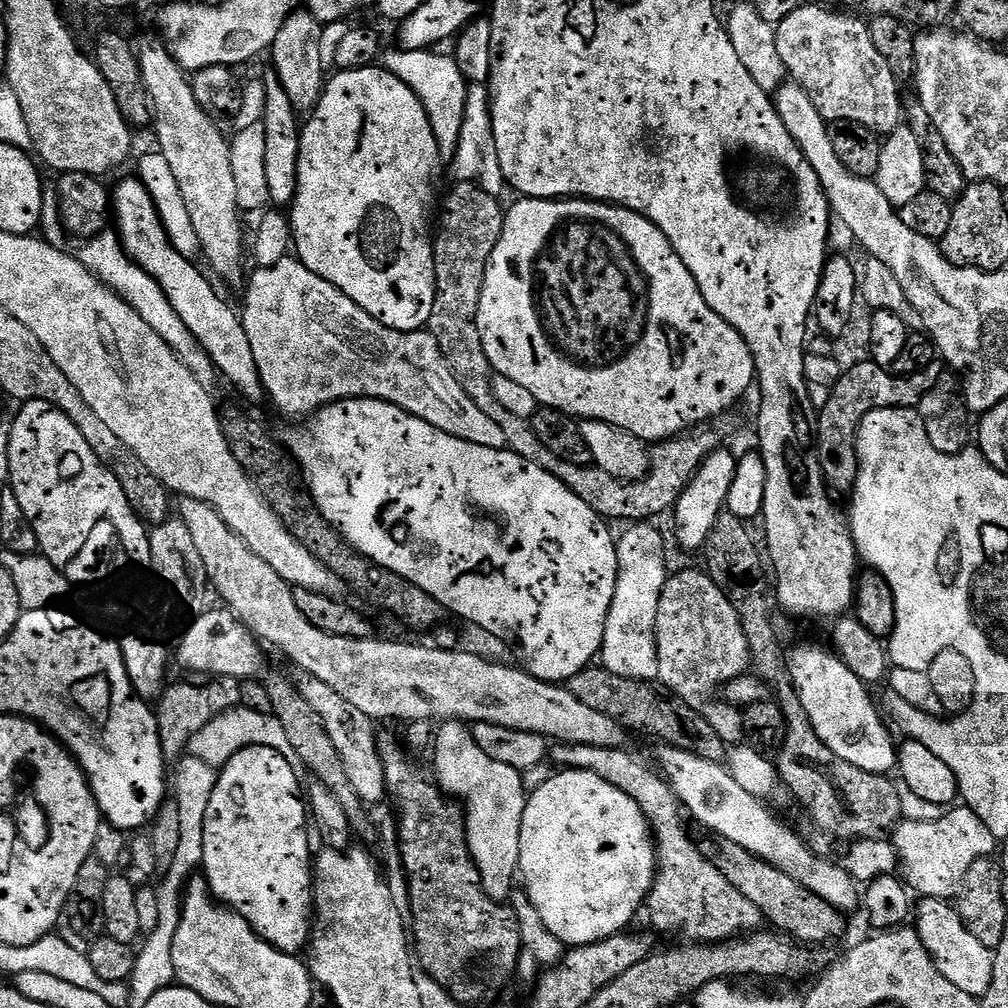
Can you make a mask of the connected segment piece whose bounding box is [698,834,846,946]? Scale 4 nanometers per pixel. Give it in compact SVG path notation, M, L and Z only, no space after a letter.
M704 834L704 837L699 837L698 843L700 845L700 853L708 859L714 866L718 866L718 870L722 870L722 874L726 874L726 882L730 882L730 886L734 886L734 890L739 890L746 898L750 898L750 902L754 902L754 906L758 906L758 910L760 911L761 917L765 921L768 920L773 929L775 931L786 935L791 936L793 941L801 942L806 946L813 946L812 944L828 944L831 940L836 940L840 935L844 932L844 920L846 920L845 913L841 912L839 908L835 908L834 906L830 906L830 902L826 902L822 898L818 898L818 894L814 894L810 890L806 890L806 886L802 886L802 882L794 882L794 878L790 878L790 874L786 874L782 870L778 870L771 864L770 862L766 862L762 858L758 858L754 854L750 854L750 850L746 850L742 846L738 846L738 842L730 842L730 838L722 838L721 836L715 834Z

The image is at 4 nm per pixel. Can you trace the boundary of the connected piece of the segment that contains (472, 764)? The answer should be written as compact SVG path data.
M446 720L435 729L432 754L436 783L449 797L462 801L466 809L468 849L486 894L492 900L507 901L514 891L512 879L517 879L520 870L522 814L529 798L523 775L514 766L485 754L463 720Z

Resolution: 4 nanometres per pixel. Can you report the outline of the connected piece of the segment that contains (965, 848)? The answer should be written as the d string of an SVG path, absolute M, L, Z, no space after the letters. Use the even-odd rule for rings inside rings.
M956 806L936 820L904 820L892 834L897 857L906 866L907 885L921 897L953 899L964 881L966 871L975 860L991 857L998 848L996 836L966 806ZM994 851L994 853L992 853Z

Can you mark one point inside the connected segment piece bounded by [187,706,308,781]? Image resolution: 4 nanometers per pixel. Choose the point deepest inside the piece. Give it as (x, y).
(240, 728)

